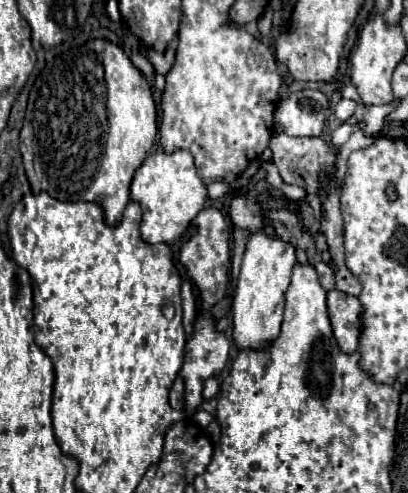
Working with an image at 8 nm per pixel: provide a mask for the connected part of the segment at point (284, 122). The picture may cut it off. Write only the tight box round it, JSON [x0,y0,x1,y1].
[273,89,327,137]

